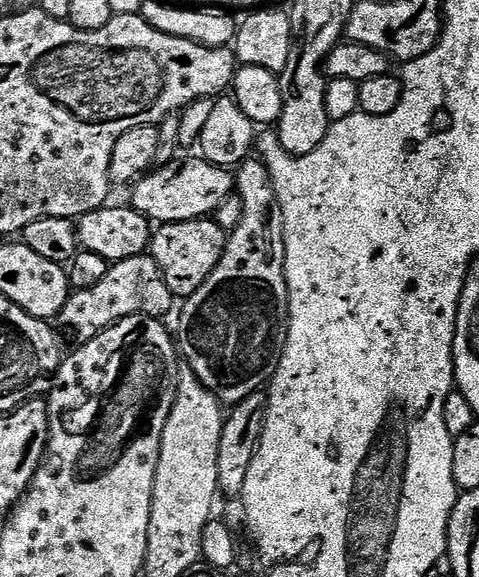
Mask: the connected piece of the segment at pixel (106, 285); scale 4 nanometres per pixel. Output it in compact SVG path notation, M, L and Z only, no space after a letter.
M148 253L111 264L108 272L99 276L93 283L96 283L93 287L84 287L81 291L73 290L66 305L62 305L62 309L56 314L54 323L59 334L65 340L68 338L72 345L90 342L107 327L113 327L119 319L131 315L164 317L174 302L172 290L166 285L158 265Z

